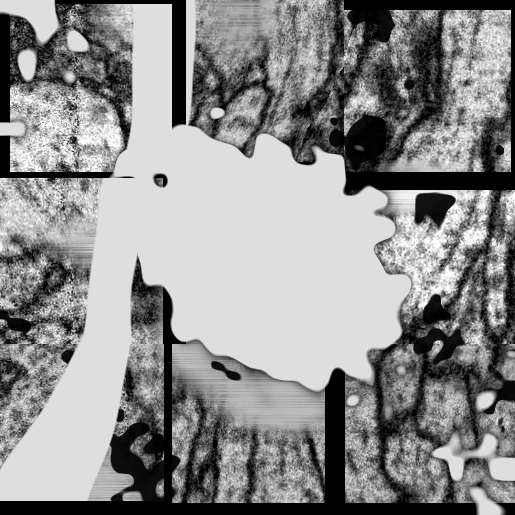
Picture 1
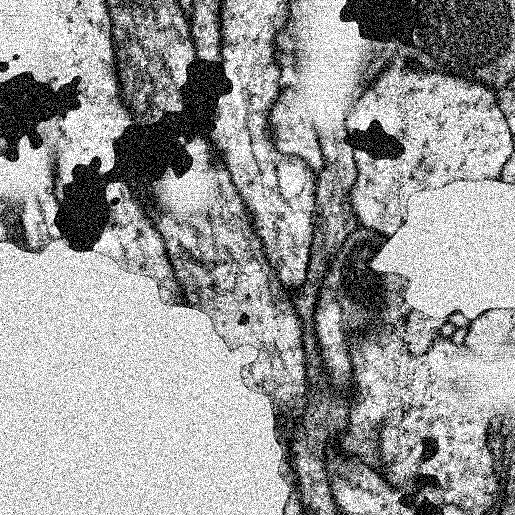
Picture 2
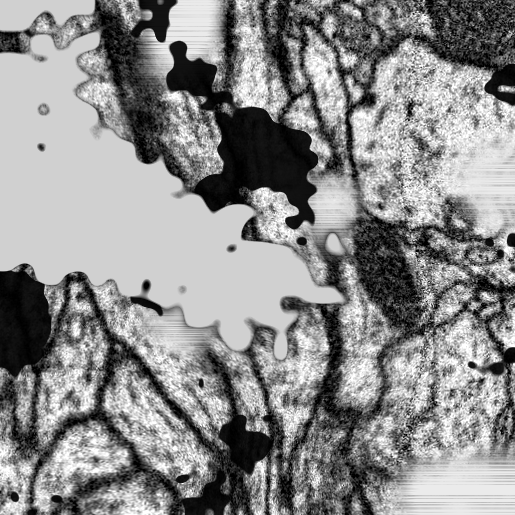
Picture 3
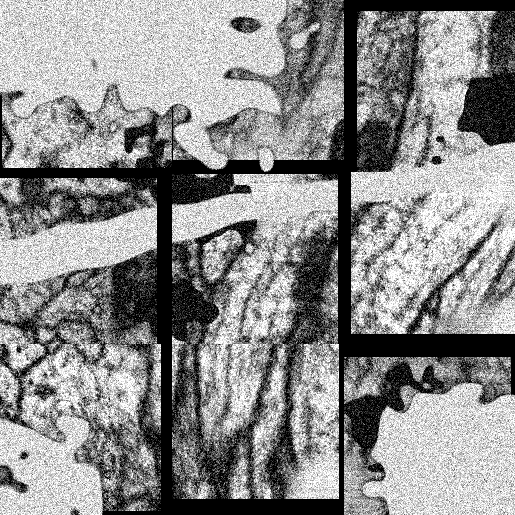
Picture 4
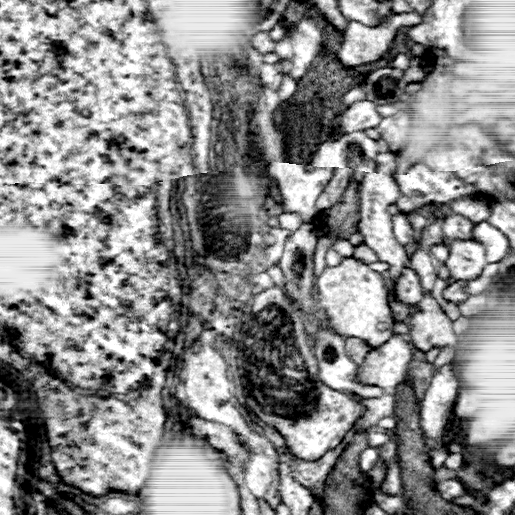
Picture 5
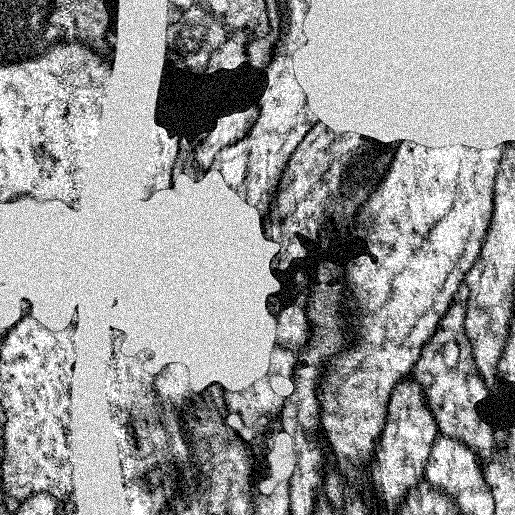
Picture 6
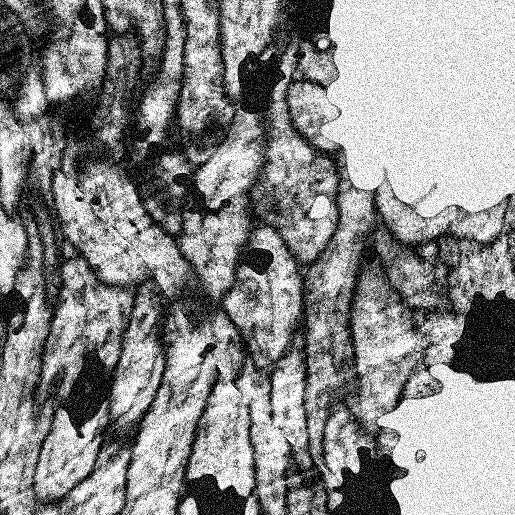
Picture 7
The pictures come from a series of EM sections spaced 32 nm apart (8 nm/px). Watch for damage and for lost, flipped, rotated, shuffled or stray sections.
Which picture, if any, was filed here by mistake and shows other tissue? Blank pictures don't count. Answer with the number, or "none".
5

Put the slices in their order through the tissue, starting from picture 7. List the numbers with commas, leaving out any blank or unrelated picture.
7, 1, 2, 4, 6, 3

